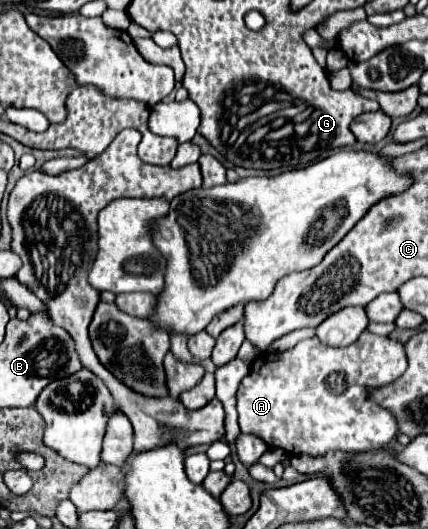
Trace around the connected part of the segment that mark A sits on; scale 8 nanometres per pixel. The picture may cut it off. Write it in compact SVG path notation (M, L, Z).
M363 332L353 344L345 348L331 348L321 344L317 338L309 338L285 350L283 354L263 352L251 364L249 374L241 380L237 390L237 412L241 432L255 434L269 446L283 448L287 454L309 454L323 456L331 450L341 452L371 452L391 444L397 436L397 422L391 412L379 408L369 400L369 386L385 386L397 380L407 368L407 356L403 344L385 336Z

